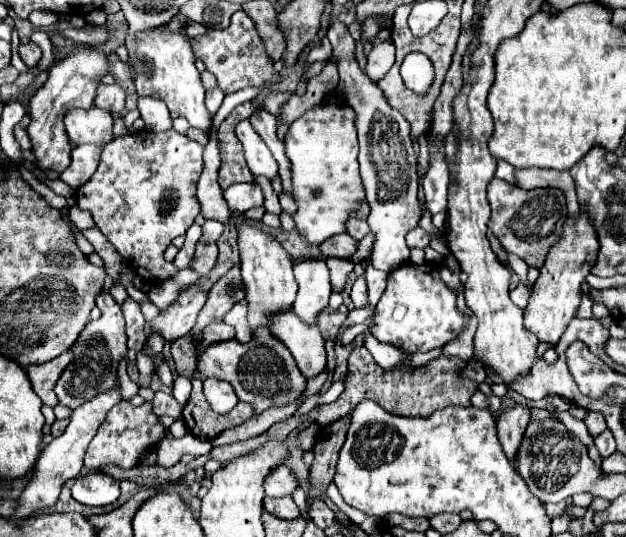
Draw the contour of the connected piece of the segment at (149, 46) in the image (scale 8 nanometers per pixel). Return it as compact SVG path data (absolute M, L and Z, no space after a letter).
M149 29L149 31L139 31L137 41L139 41L139 47L135 51L135 57L129 57L129 65L133 65L137 71L137 81L135 81L137 93L151 95L153 91L159 91L169 111L179 113L181 117L189 121L191 127L201 129L211 139L213 115L205 107L205 87L195 67L195 57L193 57L189 39L171 31Z

